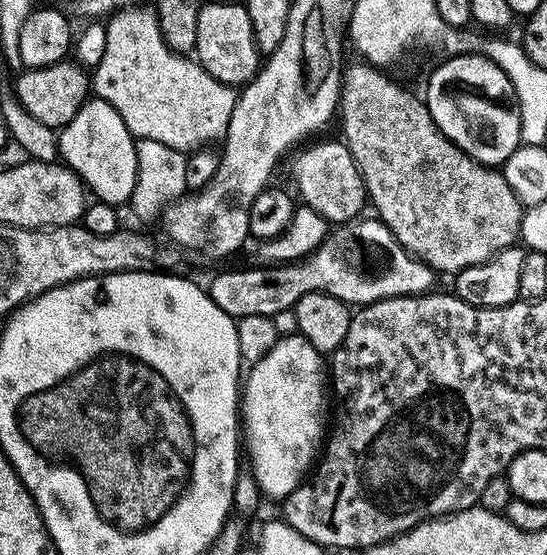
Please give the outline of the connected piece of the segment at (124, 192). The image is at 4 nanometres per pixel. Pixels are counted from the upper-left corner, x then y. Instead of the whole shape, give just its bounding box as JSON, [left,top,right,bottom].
[59,99,138,207]

